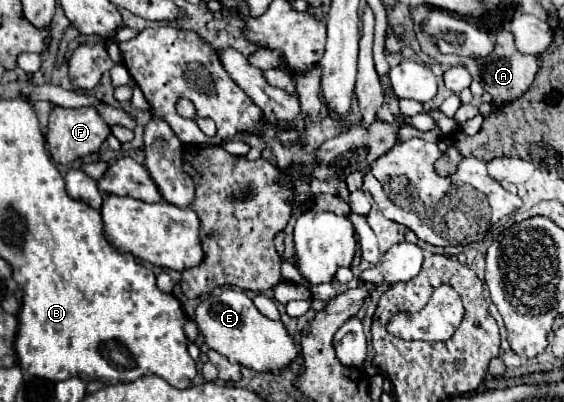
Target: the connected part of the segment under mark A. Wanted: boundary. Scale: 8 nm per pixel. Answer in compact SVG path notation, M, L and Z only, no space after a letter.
M500 31L496 35L496 49L488 57L484 57L484 59L456 57L454 61L464 65L470 71L472 79L478 81L484 87L484 91L488 91L492 95L496 107L502 107L502 105L508 105L510 101L520 99L530 89L530 85L534 83L536 73L538 73L538 59L534 55L520 53L514 45L514 35L510 31Z

